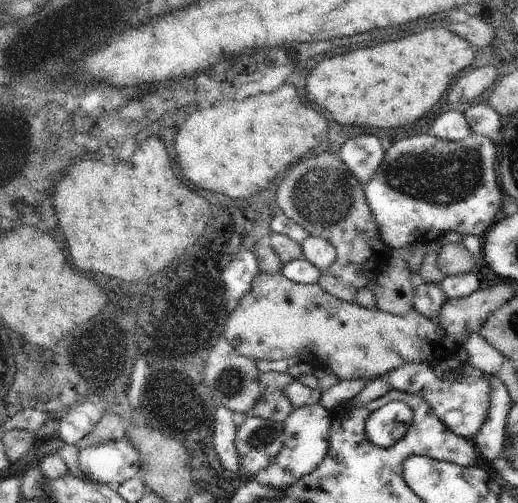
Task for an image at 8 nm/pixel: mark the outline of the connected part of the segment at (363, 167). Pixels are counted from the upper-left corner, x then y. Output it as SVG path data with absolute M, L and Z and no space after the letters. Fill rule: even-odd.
M359 135L343 143L339 153L335 155L349 169L349 173L353 173L353 177L365 187L373 179L373 173L377 173L385 151L381 149L381 139L377 139L375 135Z

